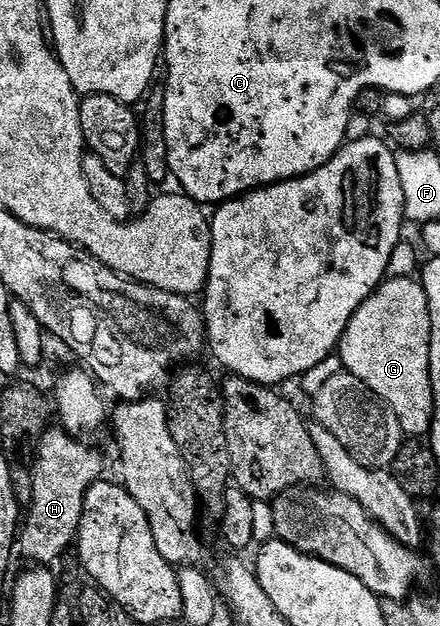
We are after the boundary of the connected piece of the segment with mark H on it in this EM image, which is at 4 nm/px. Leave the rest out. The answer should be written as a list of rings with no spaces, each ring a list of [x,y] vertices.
[[[51,427],[42,436],[37,445],[38,461],[34,464],[34,487],[30,492],[32,502],[24,516],[24,527],[20,532],[20,552],[38,566],[53,565],[53,560],[58,560],[66,552],[66,547],[75,543],[80,518],[82,517],[82,504],[86,501],[88,489],[103,479],[102,456],[98,452],[93,452],[86,444],[78,444],[75,437],[67,434],[61,427]]]

